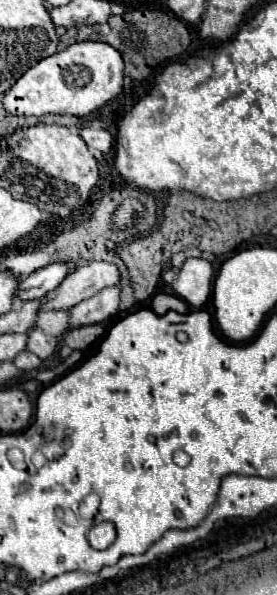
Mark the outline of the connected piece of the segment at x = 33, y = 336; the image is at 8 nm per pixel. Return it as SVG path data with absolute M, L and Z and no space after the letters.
M33 328L33 332L29 332L29 344L27 344L27 350L31 350L33 354L41 356L41 360L47 360L55 348L57 348L57 338L55 336L47 336L43 334L43 330L39 328Z

